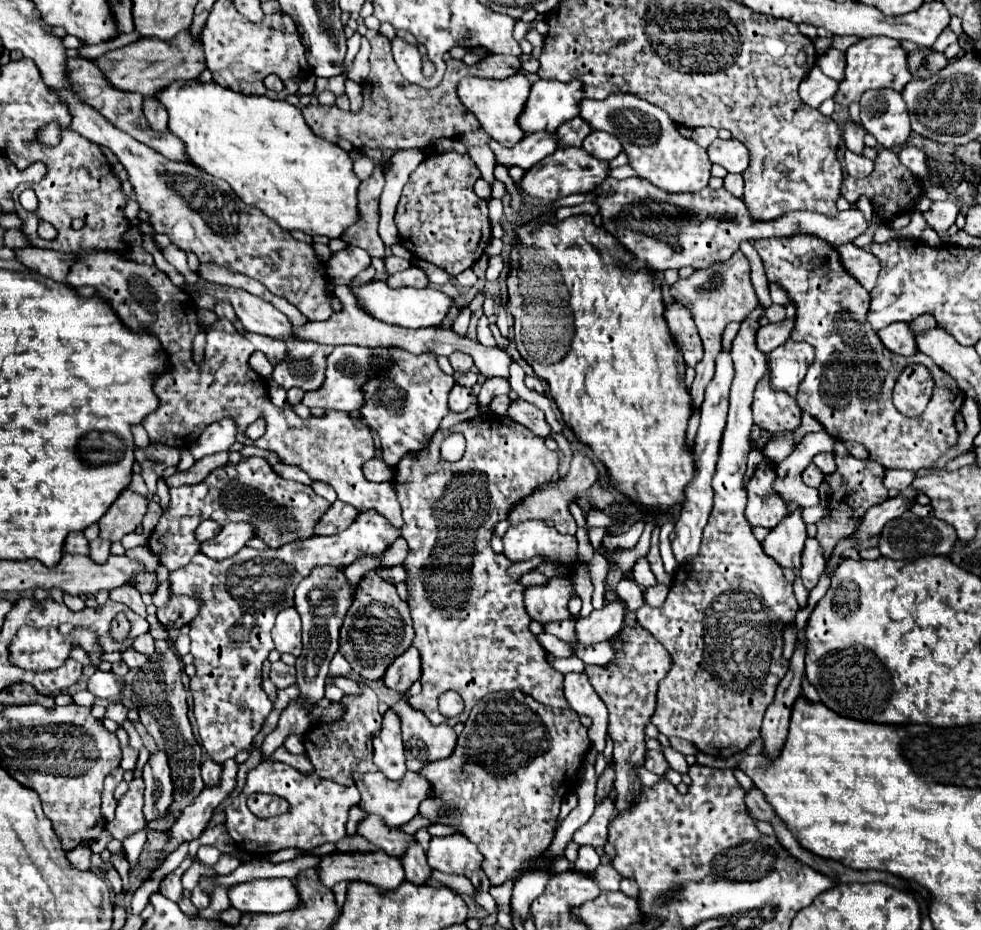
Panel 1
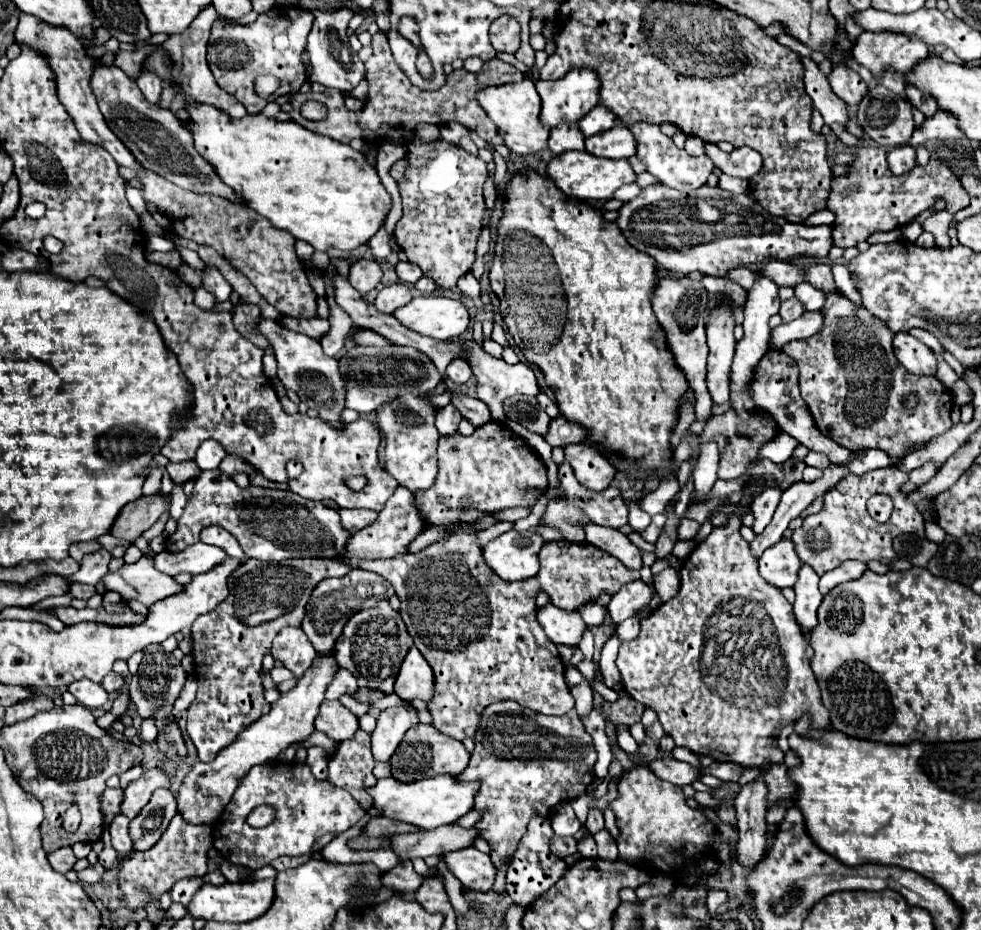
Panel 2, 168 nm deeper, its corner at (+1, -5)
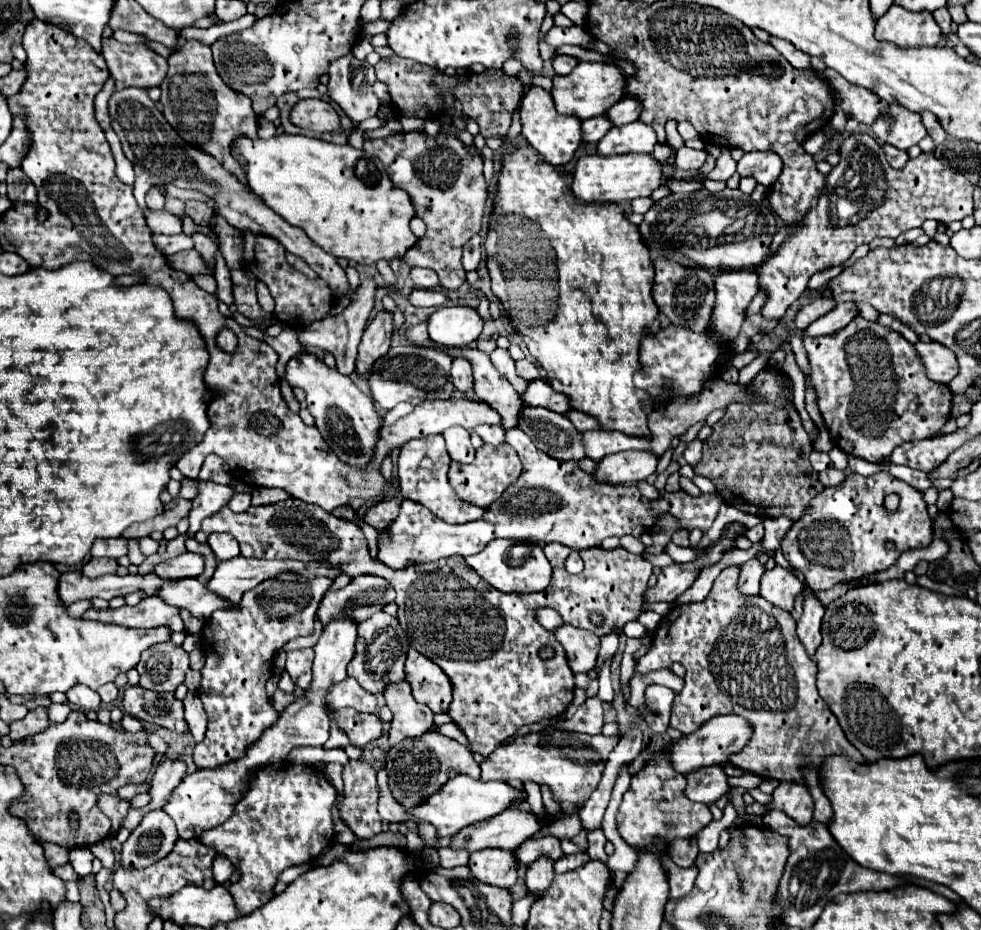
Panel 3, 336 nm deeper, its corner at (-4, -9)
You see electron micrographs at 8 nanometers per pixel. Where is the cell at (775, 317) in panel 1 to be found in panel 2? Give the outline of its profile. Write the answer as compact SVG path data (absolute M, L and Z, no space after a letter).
M794 296L790 300L782 300L782 306L780 306L780 316L784 318L784 322L792 322L796 320L798 316L802 316L806 312L804 304Z

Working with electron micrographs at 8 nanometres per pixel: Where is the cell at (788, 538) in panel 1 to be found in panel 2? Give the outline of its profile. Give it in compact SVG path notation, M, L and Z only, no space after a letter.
M782 540L770 546L768 550L764 550L762 558L758 560L760 576L772 586L776 586L778 590L794 586L800 566L802 562L798 554L794 552L792 540Z

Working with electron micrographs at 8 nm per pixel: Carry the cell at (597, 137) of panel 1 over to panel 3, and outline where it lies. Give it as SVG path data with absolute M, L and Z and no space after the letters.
M631 122L627 126L611 128L597 144L599 156L613 156L613 154L651 154L653 146L657 144L655 130L651 130L643 122Z

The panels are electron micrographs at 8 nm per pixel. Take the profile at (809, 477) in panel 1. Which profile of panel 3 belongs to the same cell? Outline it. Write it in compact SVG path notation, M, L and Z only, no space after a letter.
M831 468L831 470L825 470L819 474L819 482L823 486L837 486L843 482L843 474L839 474L837 468Z

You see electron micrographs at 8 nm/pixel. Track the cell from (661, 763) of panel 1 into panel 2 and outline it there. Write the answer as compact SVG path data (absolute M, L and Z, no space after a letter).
M662 758L662 760L654 760L650 764L650 768L654 770L656 776L676 784L676 786L686 786L692 784L696 780L700 780L702 770L698 766L690 766L686 762L678 762L674 758Z

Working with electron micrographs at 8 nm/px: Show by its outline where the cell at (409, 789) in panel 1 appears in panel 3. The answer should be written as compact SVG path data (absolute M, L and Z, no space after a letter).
M459 774L449 782L445 782L427 802L407 808L407 814L417 820L433 824L439 838L449 838L451 834L455 834L455 830L461 830L471 822L481 822L503 812L511 804L511 800L515 800L517 796L525 800L525 794L519 794L519 790L511 788L505 782L483 782L483 780L473 780L469 776Z

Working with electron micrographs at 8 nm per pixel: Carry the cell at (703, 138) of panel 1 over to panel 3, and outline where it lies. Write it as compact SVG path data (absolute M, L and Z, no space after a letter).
M679 148L677 150L677 158L675 158L675 164L677 168L681 170L691 170L691 168L699 168L707 158L707 152L705 150L693 150L693 148Z

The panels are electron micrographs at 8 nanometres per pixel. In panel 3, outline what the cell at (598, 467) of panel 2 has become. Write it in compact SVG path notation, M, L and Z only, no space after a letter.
M627 450L607 454L597 462L593 478L607 484L633 484L647 480L657 468L657 456L647 450Z

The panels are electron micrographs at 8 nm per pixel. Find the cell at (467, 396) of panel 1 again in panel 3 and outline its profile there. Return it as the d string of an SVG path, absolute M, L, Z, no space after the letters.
M453 426L451 430L443 432L443 438L447 442L447 452L451 460L469 464L475 458L475 448L469 442L469 432L461 426Z

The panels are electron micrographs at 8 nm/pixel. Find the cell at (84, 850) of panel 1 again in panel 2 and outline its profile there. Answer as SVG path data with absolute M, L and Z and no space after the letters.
M62 848L62 850L56 850L56 852L50 852L48 854L48 862L50 866L60 872L60 874L66 874L68 870L72 870L74 862L76 862L76 856L72 854L70 848Z

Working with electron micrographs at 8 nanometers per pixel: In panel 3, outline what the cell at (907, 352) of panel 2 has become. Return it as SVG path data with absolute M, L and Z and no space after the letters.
M917 342L915 350L925 366L927 378L933 382L941 382L941 384L949 384L951 378L957 374L957 360L955 354L947 348L943 348L937 342Z

